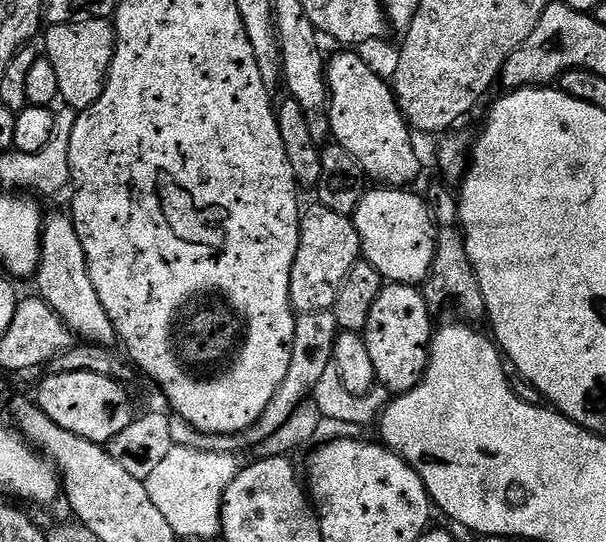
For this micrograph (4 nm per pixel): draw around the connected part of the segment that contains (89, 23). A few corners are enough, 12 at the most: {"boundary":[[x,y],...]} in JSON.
{"boundary":[[114,24],[52,25],[41,45],[62,104],[82,111],[107,86]]}

